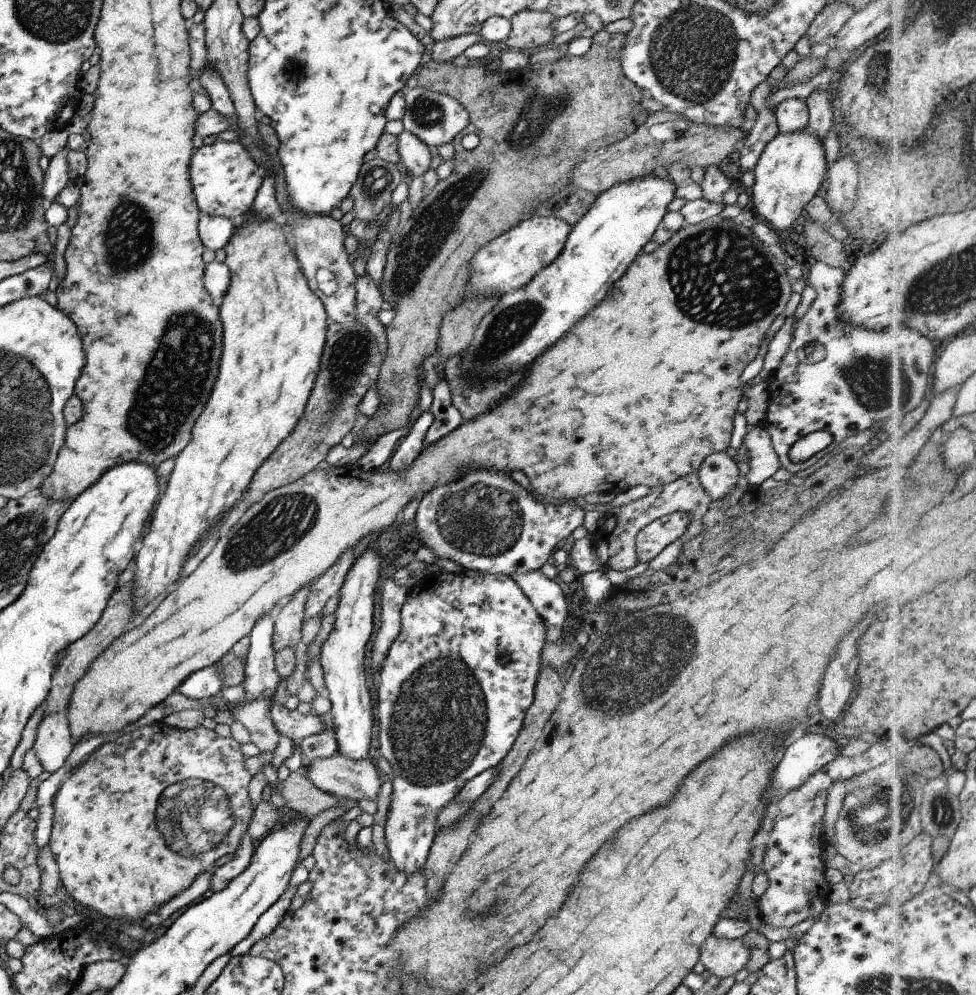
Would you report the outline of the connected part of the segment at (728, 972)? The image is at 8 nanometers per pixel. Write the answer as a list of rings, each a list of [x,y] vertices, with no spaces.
[[[710,935],[699,950],[698,961],[709,974],[723,979],[735,975],[751,958],[747,942],[739,938],[716,938]]]

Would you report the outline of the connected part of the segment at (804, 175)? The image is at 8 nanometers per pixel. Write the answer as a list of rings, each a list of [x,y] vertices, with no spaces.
[[[806,128],[791,134],[777,134],[773,140],[767,142],[753,168],[751,186],[753,209],[762,222],[773,232],[797,228],[804,215],[803,206],[815,196],[815,192],[826,179],[825,165],[821,140],[809,134]]]

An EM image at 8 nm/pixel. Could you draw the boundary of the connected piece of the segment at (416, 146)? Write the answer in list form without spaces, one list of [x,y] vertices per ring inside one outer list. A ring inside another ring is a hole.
[[[407,130],[397,134],[395,142],[397,142],[398,165],[405,178],[421,177],[429,168],[431,160],[428,147]]]

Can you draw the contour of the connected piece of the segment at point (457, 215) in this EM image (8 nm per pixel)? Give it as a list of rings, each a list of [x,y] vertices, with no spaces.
[[[601,30],[597,33],[592,32],[587,34],[586,40],[587,46],[581,57],[569,56],[565,53],[557,62],[541,66],[539,70],[531,70],[531,68],[527,68],[527,65],[513,72],[505,72],[500,68],[497,68],[497,70],[487,70],[485,65],[456,68],[453,64],[429,60],[429,62],[423,64],[421,68],[415,71],[417,75],[417,87],[422,87],[426,90],[434,91],[435,93],[445,94],[453,98],[456,102],[459,102],[461,106],[465,108],[465,112],[468,114],[468,124],[463,129],[465,129],[466,135],[475,134],[479,138],[479,144],[477,144],[473,150],[465,150],[457,139],[452,141],[451,144],[455,152],[455,166],[453,166],[451,174],[449,174],[445,180],[439,180],[431,191],[425,193],[425,196],[418,205],[411,208],[409,212],[410,215],[406,218],[407,220],[400,224],[400,227],[391,239],[385,266],[381,274],[381,282],[379,282],[378,287],[384,307],[390,307],[390,309],[395,312],[391,322],[384,327],[385,344],[387,348],[374,385],[377,390],[379,405],[373,415],[369,415],[369,420],[366,422],[365,426],[357,432],[354,442],[365,440],[365,442],[369,442],[369,444],[372,445],[379,436],[397,430],[403,426],[407,426],[409,414],[411,410],[417,406],[419,400],[420,387],[417,378],[419,374],[423,374],[422,361],[425,357],[431,356],[434,352],[442,318],[445,314],[451,312],[451,310],[462,301],[461,299],[467,296],[467,274],[469,274],[469,262],[471,258],[473,258],[473,254],[475,254],[479,248],[483,248],[483,246],[486,246],[491,240],[497,238],[497,236],[508,232],[519,222],[527,219],[529,217],[527,212],[529,212],[533,206],[537,206],[537,204],[541,203],[546,196],[556,194],[560,189],[570,184],[574,178],[572,171],[579,165],[579,162],[594,155],[594,151],[589,149],[591,148],[591,142],[595,144],[595,142],[597,142],[595,139],[598,138],[601,138],[604,143],[622,140],[625,136],[632,134],[648,118],[649,113],[641,106],[641,99],[644,96],[643,92],[625,78],[620,66],[619,52],[625,43],[625,35],[608,34]]]

